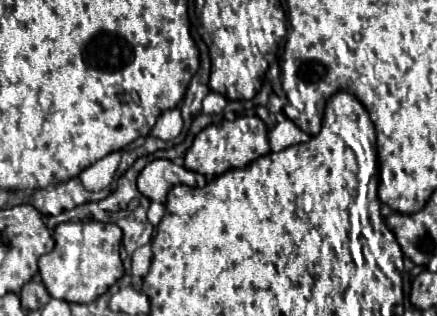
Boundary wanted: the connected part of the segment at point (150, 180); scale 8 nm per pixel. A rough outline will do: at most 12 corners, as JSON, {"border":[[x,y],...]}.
{"border":[[154,159],[138,177],[140,193],[166,203],[180,183],[196,187],[196,173]]}

